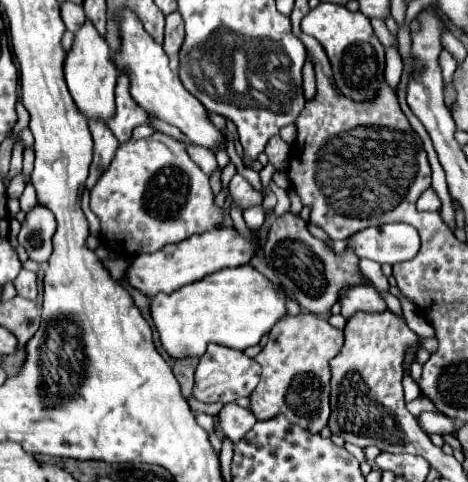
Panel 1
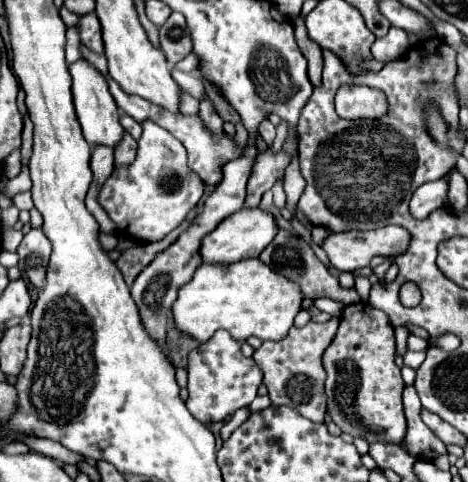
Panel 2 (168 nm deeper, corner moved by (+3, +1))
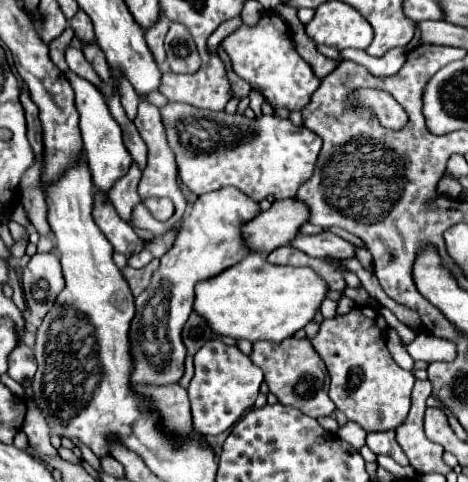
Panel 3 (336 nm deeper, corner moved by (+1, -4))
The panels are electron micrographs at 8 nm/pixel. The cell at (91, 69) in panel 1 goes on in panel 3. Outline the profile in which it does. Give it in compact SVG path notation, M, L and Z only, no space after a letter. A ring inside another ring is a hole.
M71 71L67 73L67 81L71 83L71 87L75 91L75 105L77 105L77 111L81 115L79 127L81 127L81 137L83 137L83 151L89 159L89 171L91 171L91 177L93 177L93 185L95 185L95 189L109 191L111 185L119 177L123 177L123 173L127 173L127 169L133 161L129 151L123 145L121 127L113 119L105 97L99 93L99 89L95 89L95 85L91 85L89 81L81 79L79 75L75 75Z

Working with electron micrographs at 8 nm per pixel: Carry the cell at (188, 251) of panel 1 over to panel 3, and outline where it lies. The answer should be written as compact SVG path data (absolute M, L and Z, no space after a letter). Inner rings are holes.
M275 201L269 211L261 211L259 217L253 217L241 227L243 241L247 249L267 255L273 249L291 243L307 219L307 207L301 201Z

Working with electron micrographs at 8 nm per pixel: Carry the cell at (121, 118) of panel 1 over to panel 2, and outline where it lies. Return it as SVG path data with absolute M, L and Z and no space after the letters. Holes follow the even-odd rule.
M125 134L115 150L115 168L129 166L133 162L133 156L135 156L135 140L129 134Z

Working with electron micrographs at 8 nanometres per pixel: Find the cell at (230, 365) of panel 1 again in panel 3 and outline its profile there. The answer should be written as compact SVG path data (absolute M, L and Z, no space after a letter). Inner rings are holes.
M221 339L207 341L195 353L195 375L189 383L193 429L201 435L219 435L229 429L247 409L253 407L261 383L263 371L235 345L225 345Z

